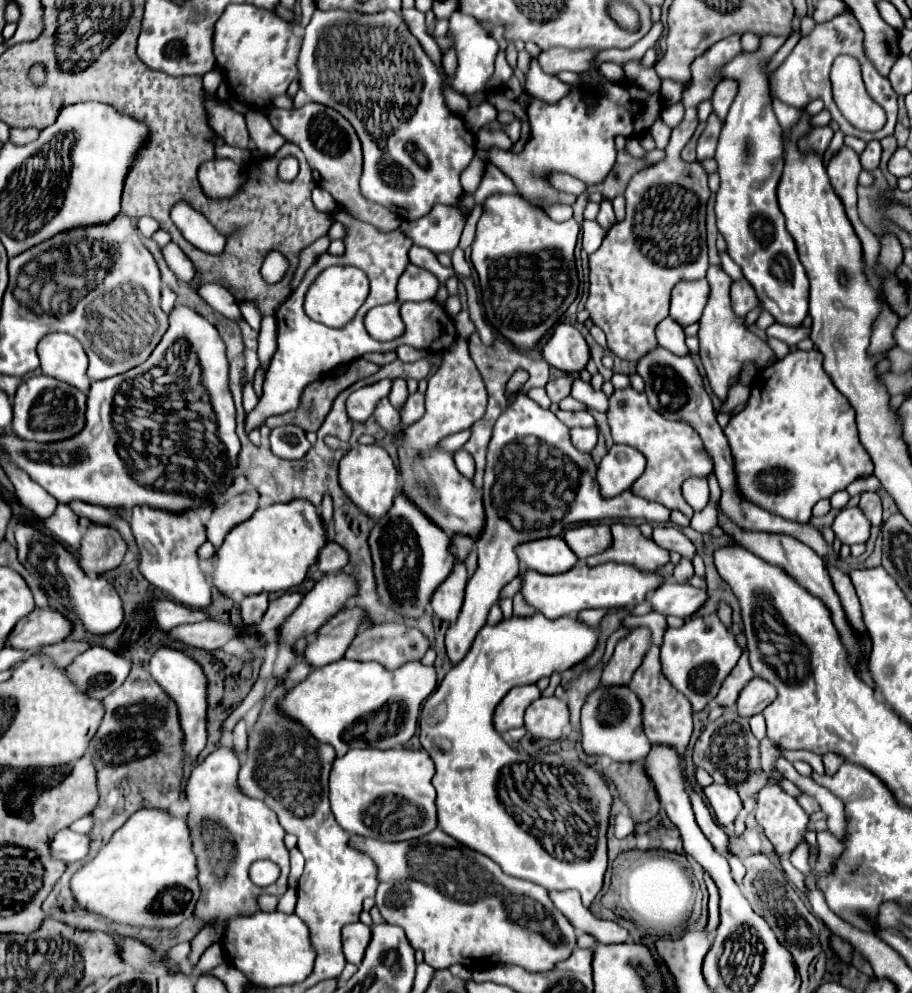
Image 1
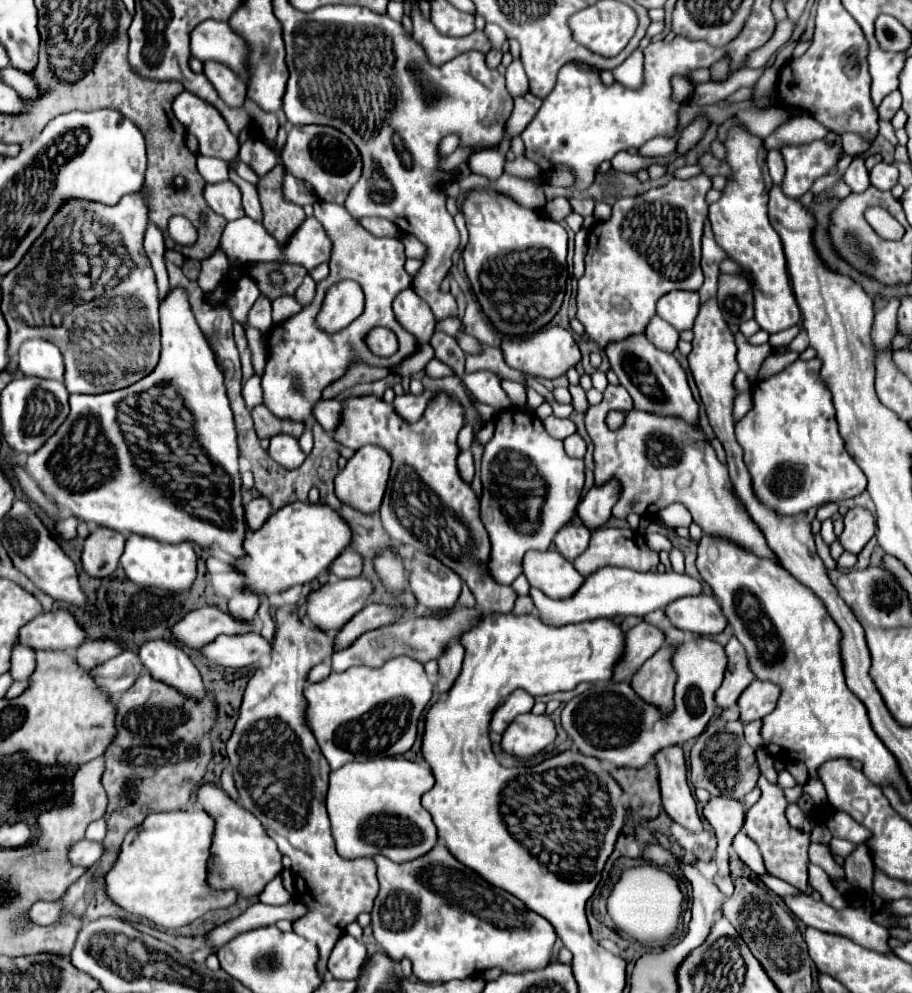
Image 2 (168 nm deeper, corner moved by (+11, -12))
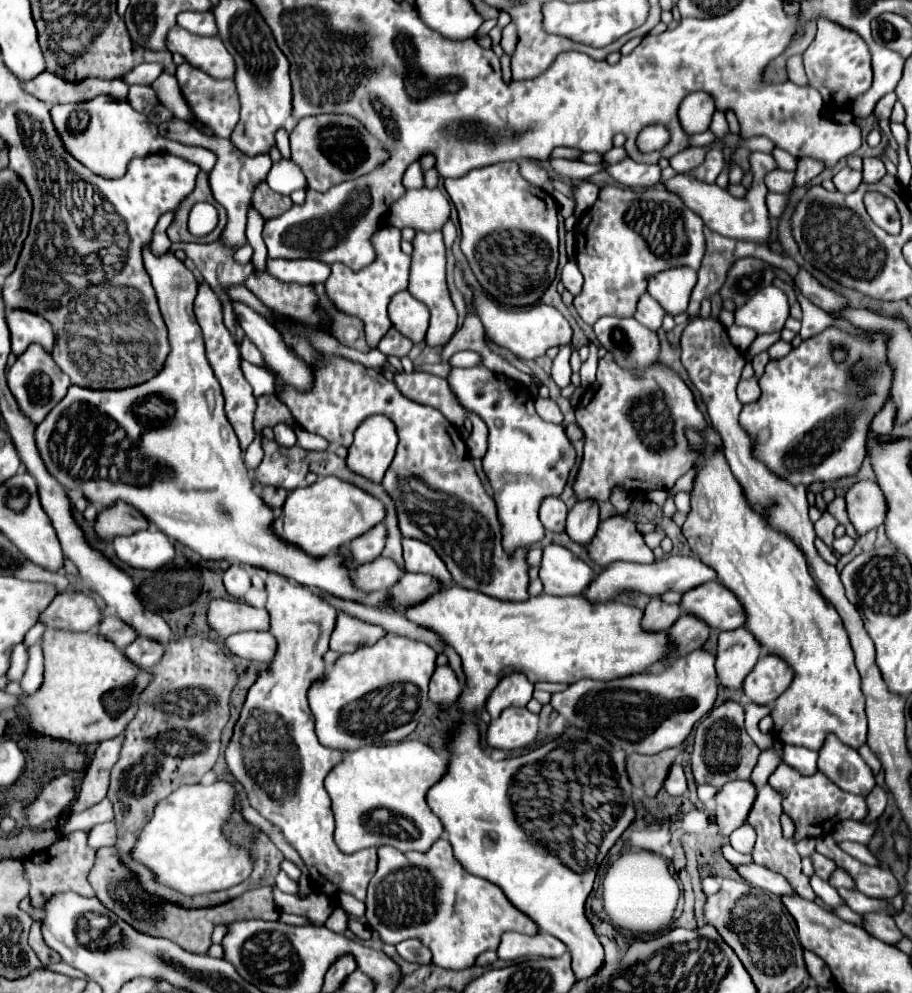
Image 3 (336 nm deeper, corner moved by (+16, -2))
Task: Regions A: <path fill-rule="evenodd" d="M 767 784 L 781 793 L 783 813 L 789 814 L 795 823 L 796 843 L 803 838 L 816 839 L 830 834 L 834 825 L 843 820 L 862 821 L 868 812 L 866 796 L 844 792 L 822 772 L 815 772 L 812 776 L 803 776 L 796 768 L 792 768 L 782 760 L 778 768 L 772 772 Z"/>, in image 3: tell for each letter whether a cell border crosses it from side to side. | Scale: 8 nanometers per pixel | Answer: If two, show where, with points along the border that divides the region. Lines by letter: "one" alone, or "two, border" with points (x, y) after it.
A: one

